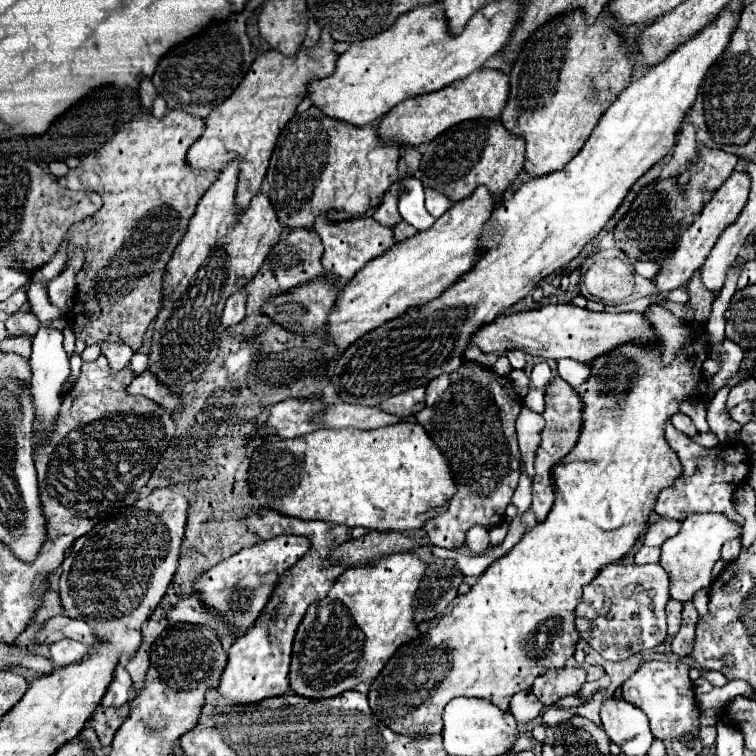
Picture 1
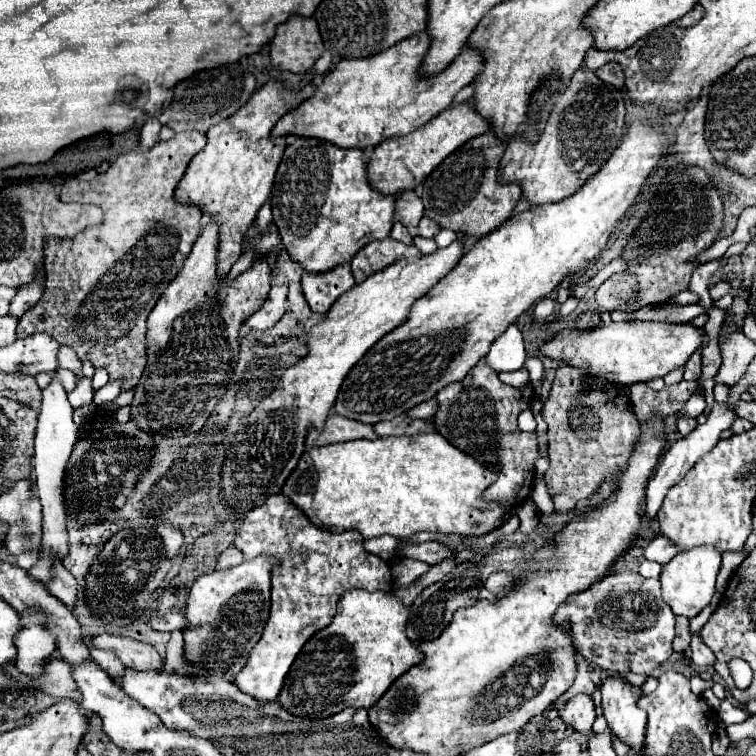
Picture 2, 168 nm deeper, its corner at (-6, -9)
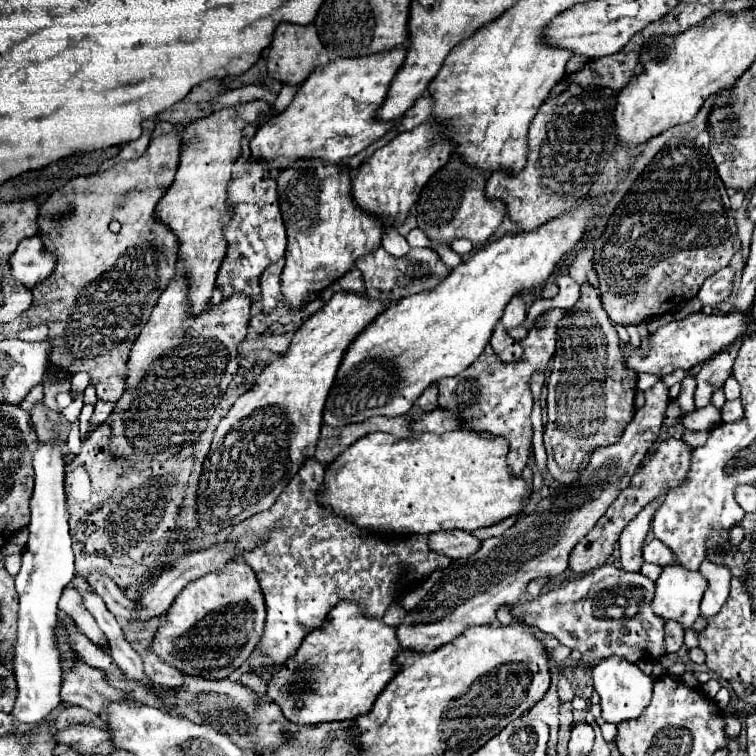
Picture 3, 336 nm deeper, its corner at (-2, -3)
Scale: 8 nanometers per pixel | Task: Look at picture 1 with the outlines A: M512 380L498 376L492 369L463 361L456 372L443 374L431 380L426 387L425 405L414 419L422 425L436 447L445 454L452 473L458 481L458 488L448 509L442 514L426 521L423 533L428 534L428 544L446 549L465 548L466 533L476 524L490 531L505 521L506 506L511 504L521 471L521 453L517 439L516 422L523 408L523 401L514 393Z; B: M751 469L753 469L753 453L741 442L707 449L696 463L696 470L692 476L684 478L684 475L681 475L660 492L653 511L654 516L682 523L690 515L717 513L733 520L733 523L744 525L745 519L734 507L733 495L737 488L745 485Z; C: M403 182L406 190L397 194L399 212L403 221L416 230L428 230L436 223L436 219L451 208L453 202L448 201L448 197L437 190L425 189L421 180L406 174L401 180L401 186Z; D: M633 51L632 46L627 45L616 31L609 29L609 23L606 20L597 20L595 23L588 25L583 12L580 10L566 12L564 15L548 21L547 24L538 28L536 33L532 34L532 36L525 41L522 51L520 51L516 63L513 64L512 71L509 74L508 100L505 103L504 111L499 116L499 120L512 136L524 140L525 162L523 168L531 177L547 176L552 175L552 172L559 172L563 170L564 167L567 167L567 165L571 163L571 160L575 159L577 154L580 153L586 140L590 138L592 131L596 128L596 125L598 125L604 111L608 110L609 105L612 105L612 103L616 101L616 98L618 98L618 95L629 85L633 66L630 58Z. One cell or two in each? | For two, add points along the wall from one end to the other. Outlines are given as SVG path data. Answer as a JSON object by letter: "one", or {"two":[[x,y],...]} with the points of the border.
{"A":"one","B":"one","C":{"two":[[425,189],[424,206],[435,219]]},"D":"one"}

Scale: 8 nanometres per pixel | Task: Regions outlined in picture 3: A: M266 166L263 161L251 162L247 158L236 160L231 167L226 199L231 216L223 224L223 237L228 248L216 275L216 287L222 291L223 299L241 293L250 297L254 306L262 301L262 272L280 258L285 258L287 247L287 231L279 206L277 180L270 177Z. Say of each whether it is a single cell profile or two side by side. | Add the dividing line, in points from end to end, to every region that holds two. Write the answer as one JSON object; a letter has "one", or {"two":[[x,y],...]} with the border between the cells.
{"A":"one"}

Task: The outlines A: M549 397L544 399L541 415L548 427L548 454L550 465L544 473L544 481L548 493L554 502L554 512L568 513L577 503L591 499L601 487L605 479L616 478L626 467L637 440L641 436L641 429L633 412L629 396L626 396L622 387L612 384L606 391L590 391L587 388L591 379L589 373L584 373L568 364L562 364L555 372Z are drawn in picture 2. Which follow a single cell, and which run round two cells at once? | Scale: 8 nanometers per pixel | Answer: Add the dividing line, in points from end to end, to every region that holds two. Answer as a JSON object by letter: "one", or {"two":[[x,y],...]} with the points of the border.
{"A":"one"}

